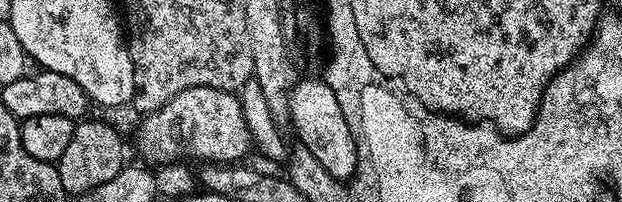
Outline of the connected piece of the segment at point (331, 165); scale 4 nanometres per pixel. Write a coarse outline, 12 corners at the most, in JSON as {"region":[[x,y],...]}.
{"region":[[323,78],[290,93],[291,130],[334,178],[351,180],[358,149]]}

